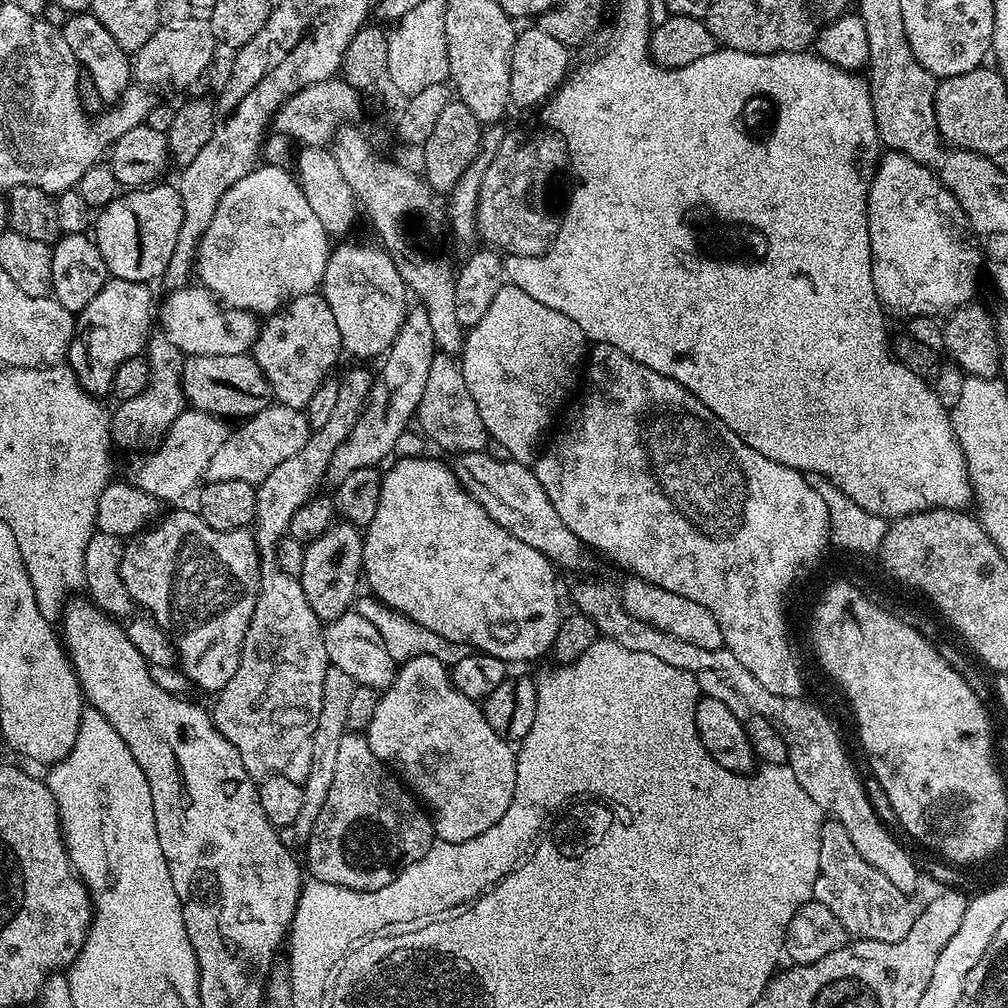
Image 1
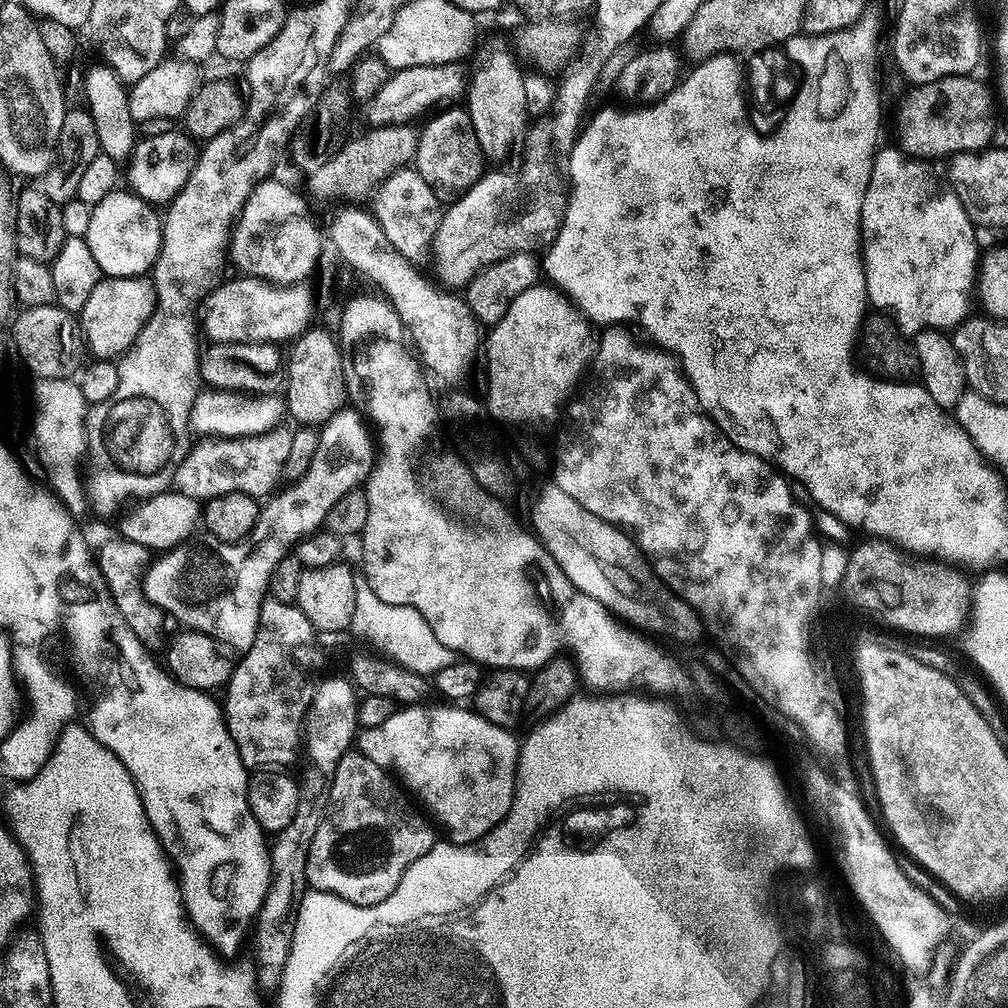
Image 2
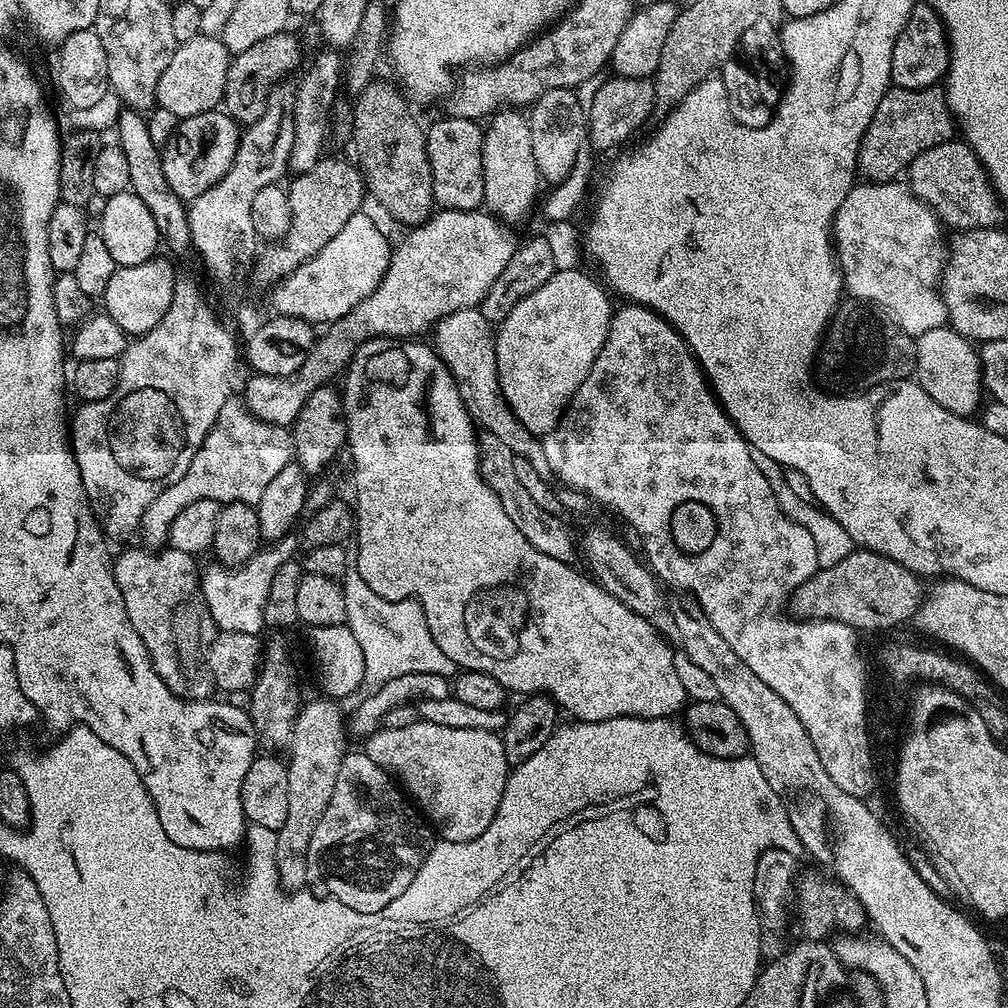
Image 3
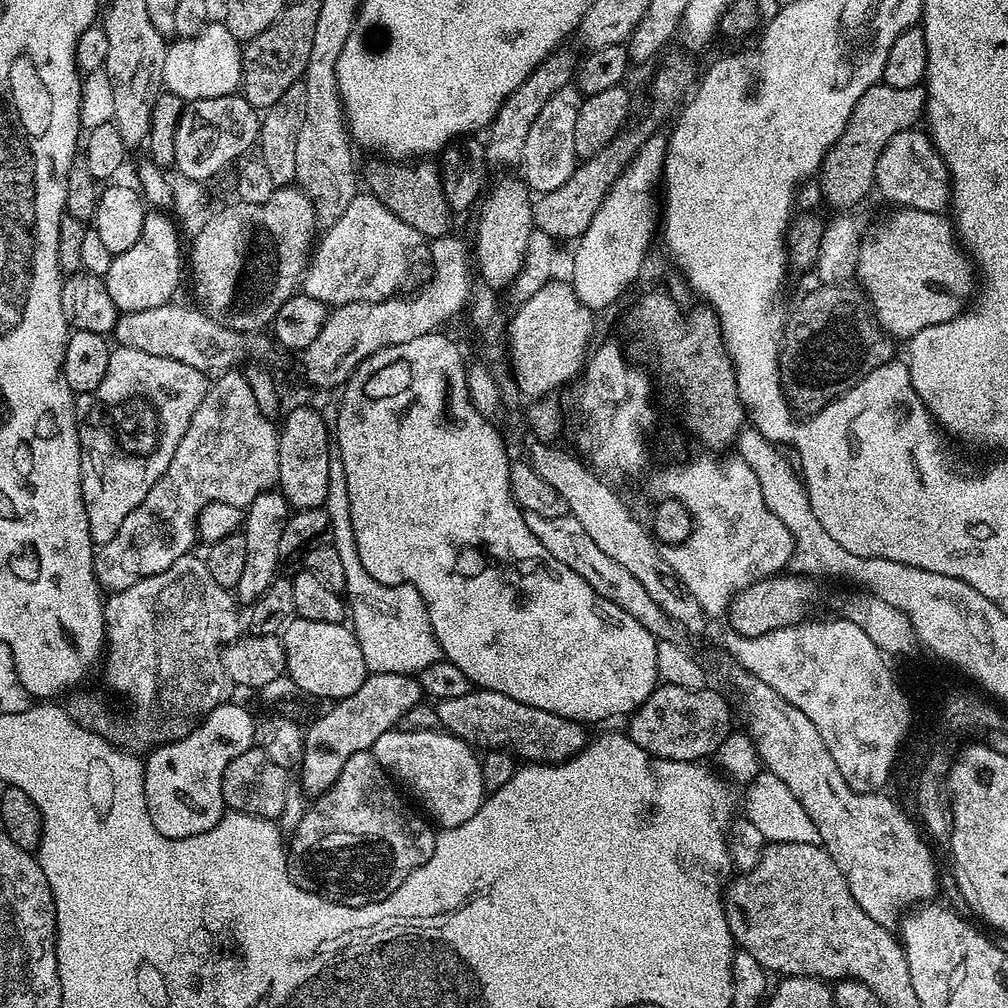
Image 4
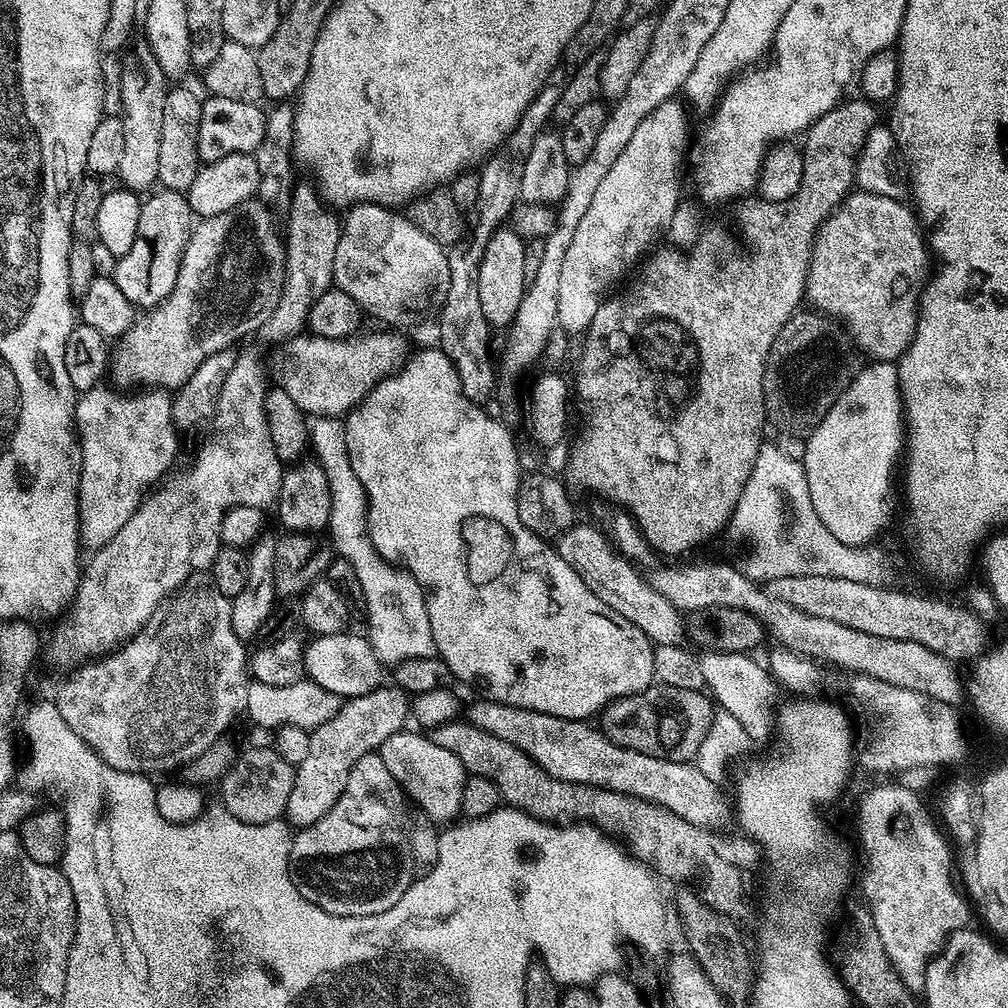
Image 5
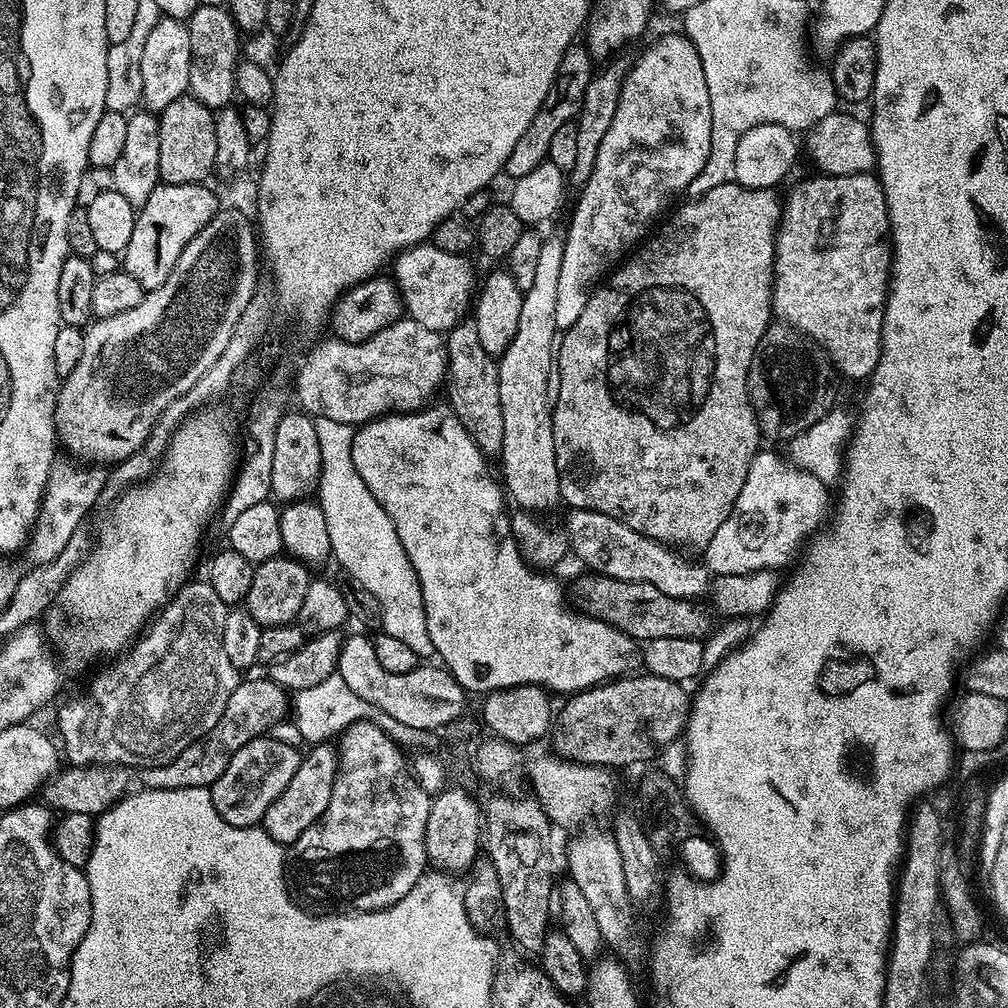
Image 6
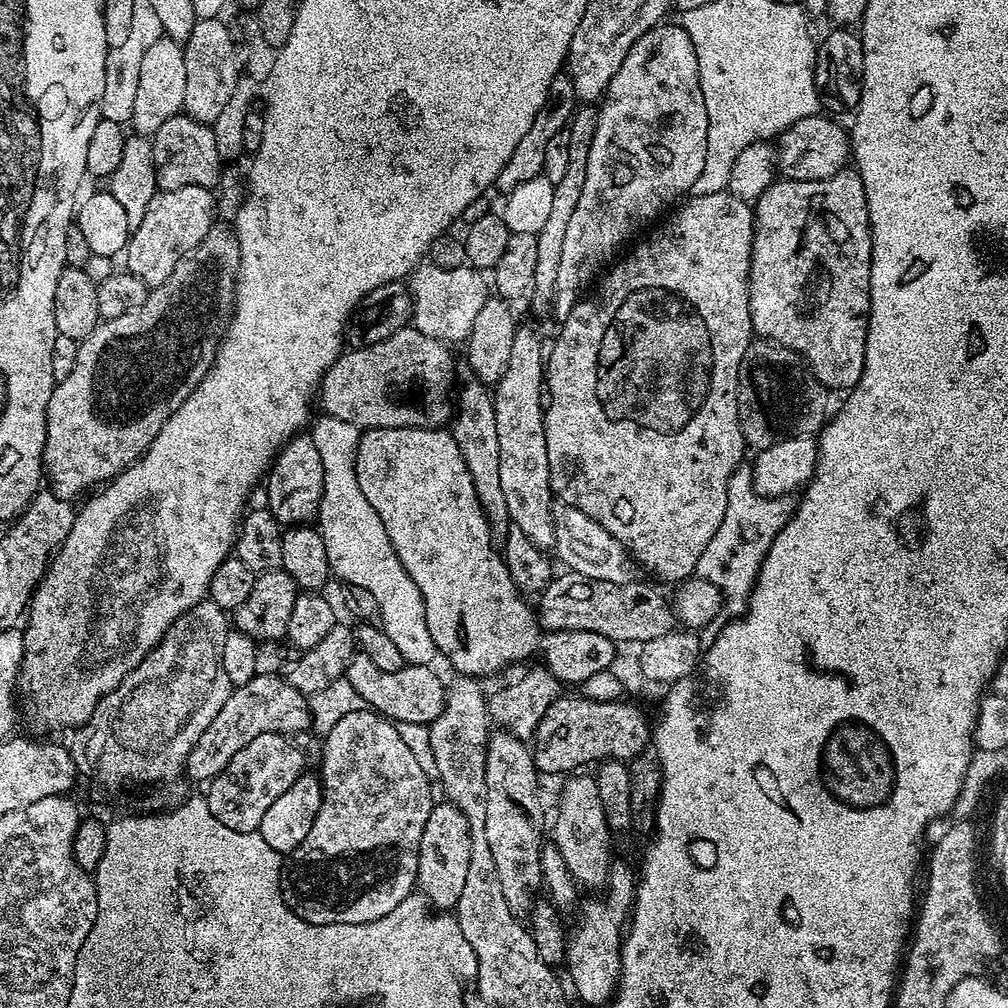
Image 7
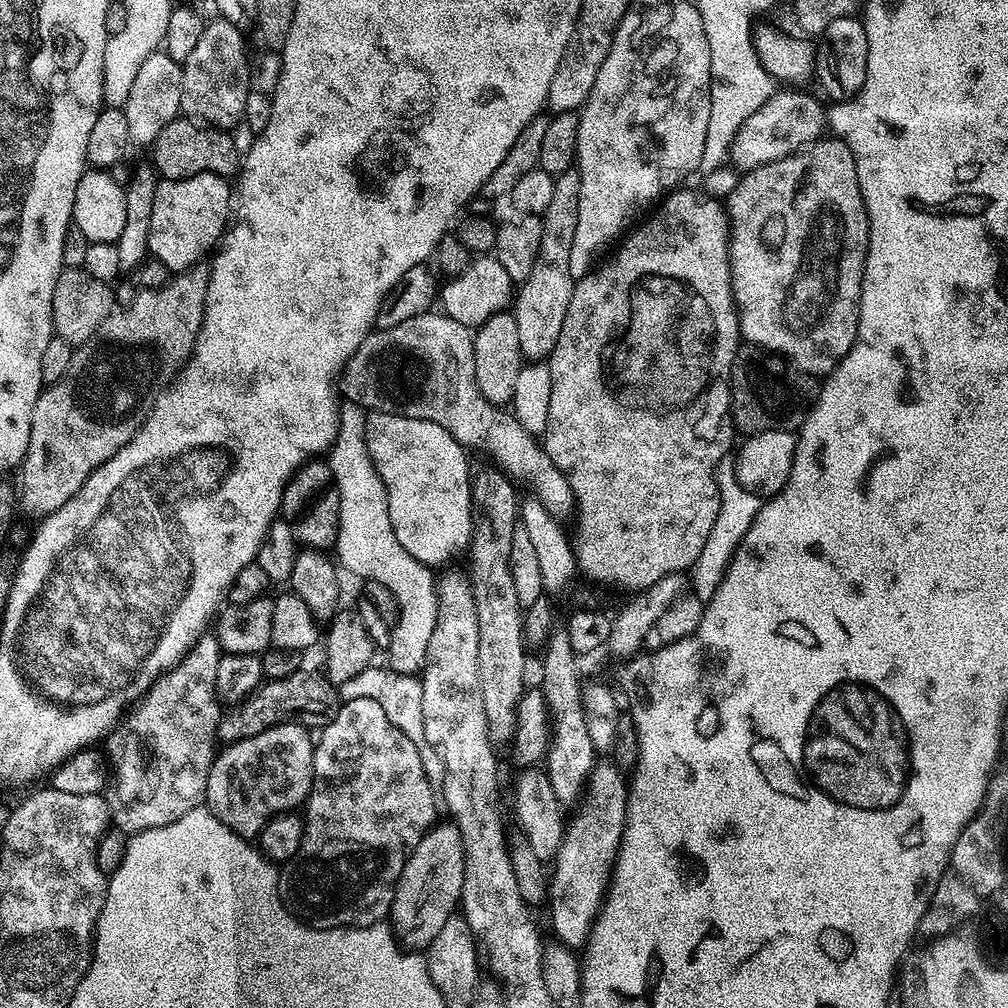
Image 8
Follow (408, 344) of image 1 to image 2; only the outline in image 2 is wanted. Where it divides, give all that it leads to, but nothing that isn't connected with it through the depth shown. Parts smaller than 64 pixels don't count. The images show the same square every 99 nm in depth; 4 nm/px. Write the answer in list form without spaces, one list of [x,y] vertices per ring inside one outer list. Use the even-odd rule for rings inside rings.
[[[350,406],[331,417],[319,431],[314,456],[302,479],[269,499],[274,504],[292,500],[292,542],[295,546],[324,524],[326,514],[343,495],[355,491],[367,481],[375,464],[376,444],[369,427],[362,423],[359,412]]]

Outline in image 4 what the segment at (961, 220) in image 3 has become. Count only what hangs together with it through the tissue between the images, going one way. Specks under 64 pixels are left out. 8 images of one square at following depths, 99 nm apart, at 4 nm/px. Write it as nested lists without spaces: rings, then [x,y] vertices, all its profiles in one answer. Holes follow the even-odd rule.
[[[916,128],[904,130],[892,136],[879,159],[878,176],[875,183],[877,191],[890,202],[904,204],[906,208],[935,211],[942,205],[942,198],[950,190],[948,165],[941,155],[933,158],[934,148],[928,137]]]

